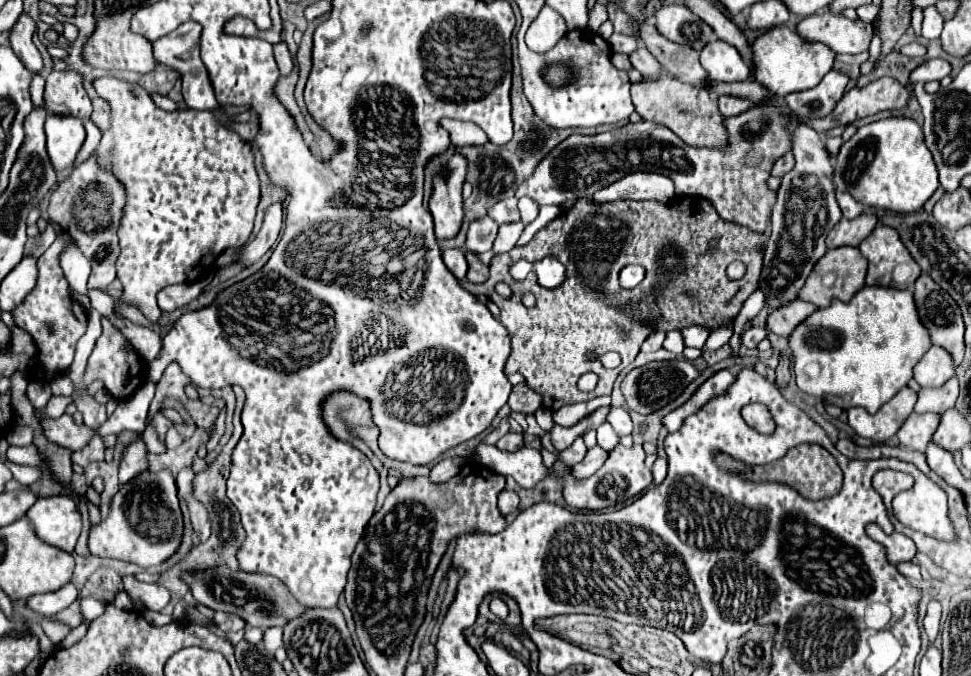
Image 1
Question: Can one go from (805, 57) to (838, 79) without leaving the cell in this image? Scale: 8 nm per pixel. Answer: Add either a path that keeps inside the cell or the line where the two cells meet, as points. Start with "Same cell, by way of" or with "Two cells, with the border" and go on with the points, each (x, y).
Two cells, with the border (784, 99), (792, 92), (801, 92), (802, 90), (815, 88), (820, 84), (822, 78), (833, 70)

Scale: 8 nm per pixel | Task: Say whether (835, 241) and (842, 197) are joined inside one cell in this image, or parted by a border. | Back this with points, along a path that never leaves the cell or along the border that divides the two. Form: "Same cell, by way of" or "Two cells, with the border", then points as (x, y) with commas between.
Two cells, with the border (843, 217), (846, 217), (848, 218), (848, 220), (851, 220), (857, 218), (858, 216), (861, 216), (864, 212), (866, 212)

